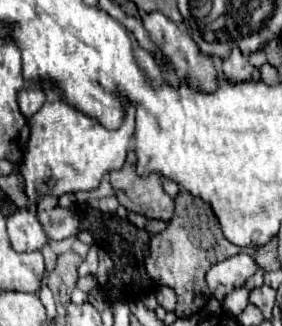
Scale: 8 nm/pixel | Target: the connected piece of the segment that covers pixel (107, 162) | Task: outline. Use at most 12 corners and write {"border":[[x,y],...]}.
{"border":[[44,102],[20,164],[34,202],[94,190],[126,162],[134,106],[120,128]]}

